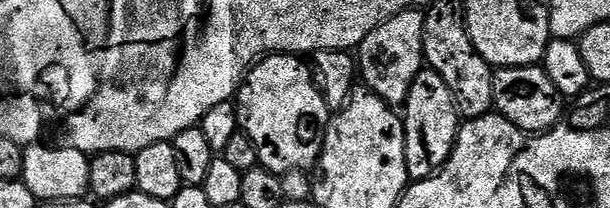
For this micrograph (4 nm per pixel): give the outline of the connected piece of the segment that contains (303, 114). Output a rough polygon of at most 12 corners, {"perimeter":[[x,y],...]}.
{"perimeter":[[304,58],[254,62],[240,130],[279,176],[318,166],[331,109]]}

